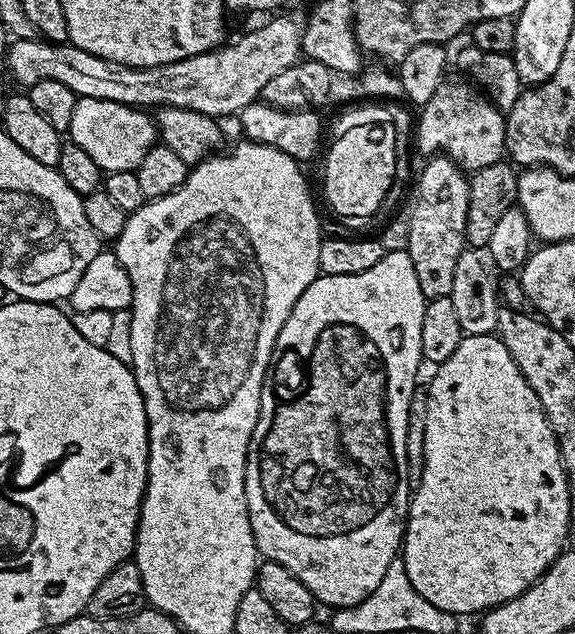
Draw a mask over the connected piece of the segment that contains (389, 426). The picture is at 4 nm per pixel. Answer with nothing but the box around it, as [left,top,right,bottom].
[245,249,427,610]

